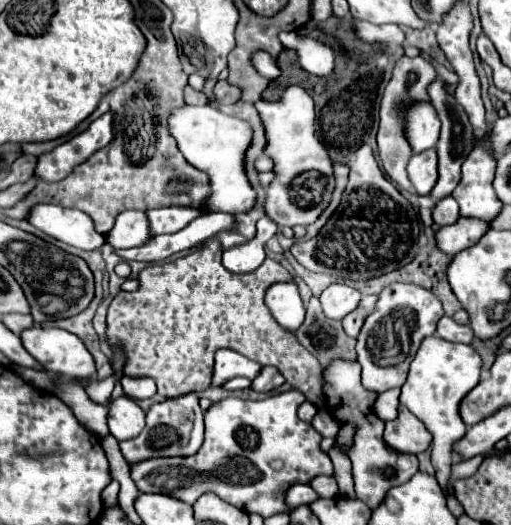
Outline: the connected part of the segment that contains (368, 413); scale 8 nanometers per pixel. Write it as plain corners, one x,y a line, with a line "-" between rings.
342,358
332,360
322,372
322,380
324,380
322,392
330,406
328,408
330,414
340,424
356,426
356,434
354,434
354,440
352,440
346,456
352,462
352,476
354,476
354,486
356,486
358,498
368,508
376,508
392,486
400,486
400,484
408,482
418,472
418,458
414,454
400,454
384,442
384,438
382,438
384,420
378,418
378,414
374,410
374,402
376,402
378,394
368,392
362,386
358,360
354,360
354,362
342,360

